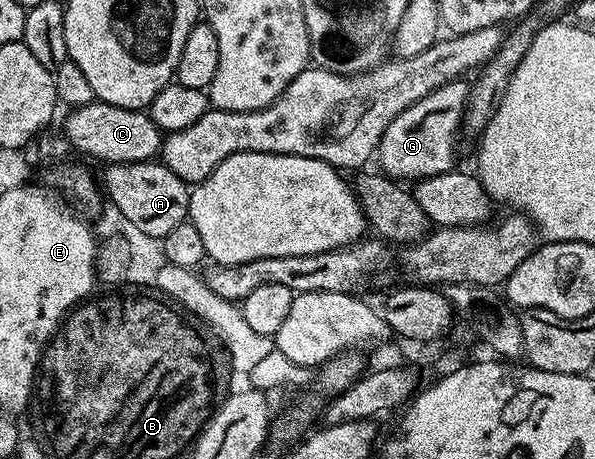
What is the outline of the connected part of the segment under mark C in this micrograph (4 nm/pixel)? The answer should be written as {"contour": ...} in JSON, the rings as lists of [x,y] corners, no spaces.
{"contour":[[[93,100],[89,105],[84,105],[72,110],[65,121],[63,136],[74,150],[86,153],[89,157],[98,157],[101,163],[112,163],[122,165],[128,161],[148,161],[156,158],[161,152],[163,144],[162,130],[157,128],[156,123],[149,118],[148,112],[140,109],[120,109],[109,105],[106,101]]]}

